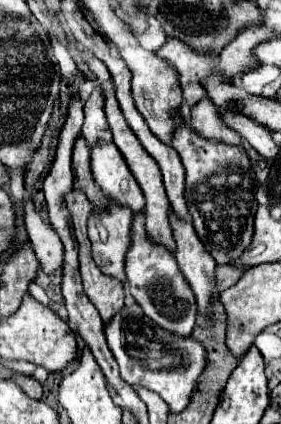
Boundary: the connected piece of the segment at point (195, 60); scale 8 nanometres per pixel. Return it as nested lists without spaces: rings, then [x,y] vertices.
[[[169,38],[165,46],[157,52],[157,56],[173,64],[175,72],[179,74],[183,100],[189,106],[195,106],[199,100],[205,98],[205,88],[199,84],[199,80],[213,72],[211,70],[213,54],[197,54],[195,50],[189,50],[185,42],[177,42],[177,38]]]

